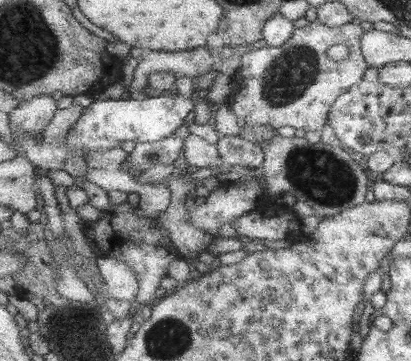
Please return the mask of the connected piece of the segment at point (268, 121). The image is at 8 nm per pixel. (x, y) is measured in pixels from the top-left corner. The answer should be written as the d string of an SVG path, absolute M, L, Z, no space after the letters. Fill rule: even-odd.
M317 19L309 21L303 28L294 31L291 40L283 47L265 46L256 51L242 55L242 66L232 75L233 93L229 96L227 104L237 114L238 124L243 127L256 125L256 127L291 126L303 131L323 131L328 124L331 106L337 98L349 91L349 88L359 83L369 67L366 57L363 56L362 38L366 32L359 24L348 23L341 27L329 27ZM335 45L345 45L349 49L347 60L333 60L329 51Z

